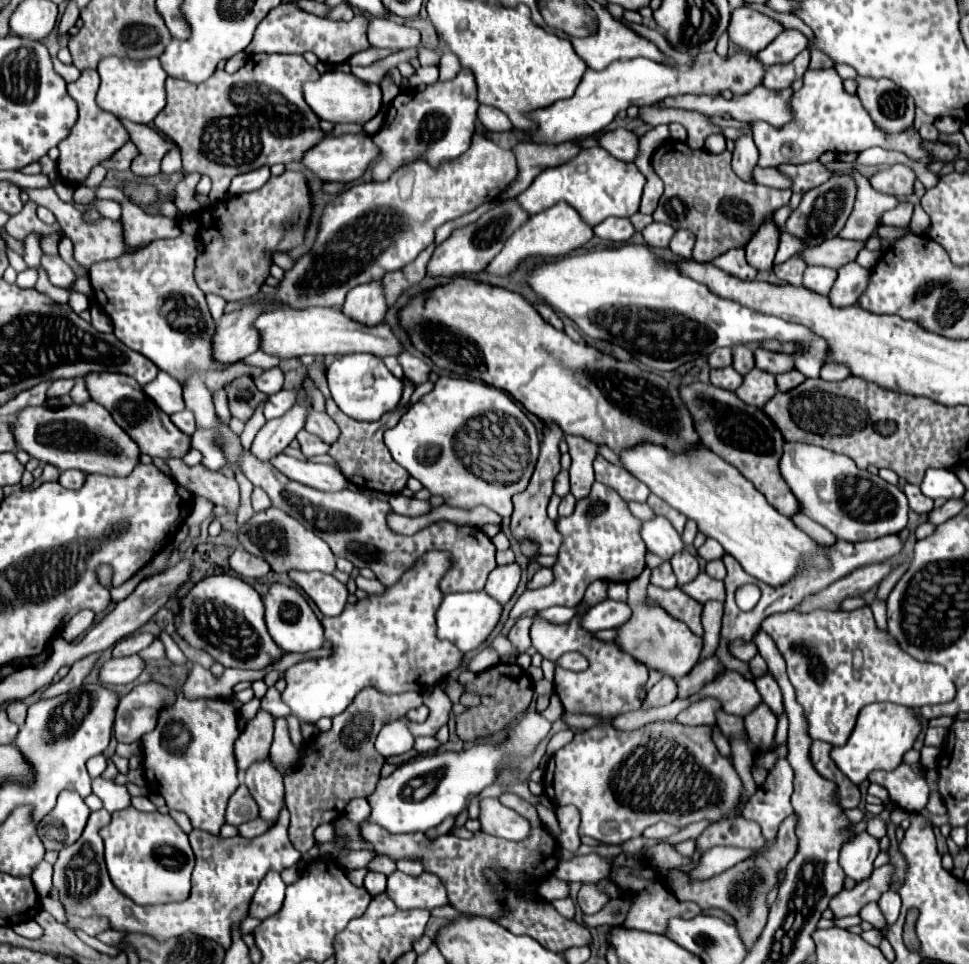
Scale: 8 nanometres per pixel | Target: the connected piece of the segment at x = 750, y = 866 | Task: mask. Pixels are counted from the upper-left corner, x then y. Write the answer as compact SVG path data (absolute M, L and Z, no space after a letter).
M796 814L788 816L782 822L782 826L778 830L778 840L776 840L774 848L770 852L766 852L764 856L758 856L754 860L738 862L736 866L732 866L730 870L726 870L724 874L714 876L714 878L710 878L706 882L688 882L688 878L686 878L684 872L670 870L670 876L674 878L674 896L678 900L696 902L702 910L704 908L722 908L722 910L726 910L736 920L736 928L738 928L740 936L744 938L744 942L748 946L752 946L758 940L758 936L760 936L760 930L764 930L764 926L766 926L766 916L768 916L766 894L776 884L778 872L794 858L794 854L798 850L796 822L798 822Z

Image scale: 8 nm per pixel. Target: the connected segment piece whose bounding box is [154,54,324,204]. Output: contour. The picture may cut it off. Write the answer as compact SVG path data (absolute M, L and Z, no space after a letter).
M252 54L236 74L226 74L224 70L218 70L202 84L166 78L166 108L154 118L154 124L160 132L164 132L180 146L182 168L188 174L198 172L212 178L212 192L208 196L210 202L216 204L224 200L224 194L234 176L258 170L262 166L274 166L278 162L298 162L308 148L316 146L324 138L324 132L318 128L316 114L302 98L302 82L316 80L318 76L318 70L310 66L304 56Z

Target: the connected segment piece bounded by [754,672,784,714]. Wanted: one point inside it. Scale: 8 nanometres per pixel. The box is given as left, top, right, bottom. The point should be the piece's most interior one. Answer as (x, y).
(770, 691)

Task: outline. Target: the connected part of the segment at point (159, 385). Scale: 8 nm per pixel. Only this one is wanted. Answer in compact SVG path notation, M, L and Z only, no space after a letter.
M160 372L154 382L148 382L148 386L144 386L144 392L158 404L160 410L164 410L166 414L174 414L184 410L184 400L182 400L182 386L168 376L166 372Z

